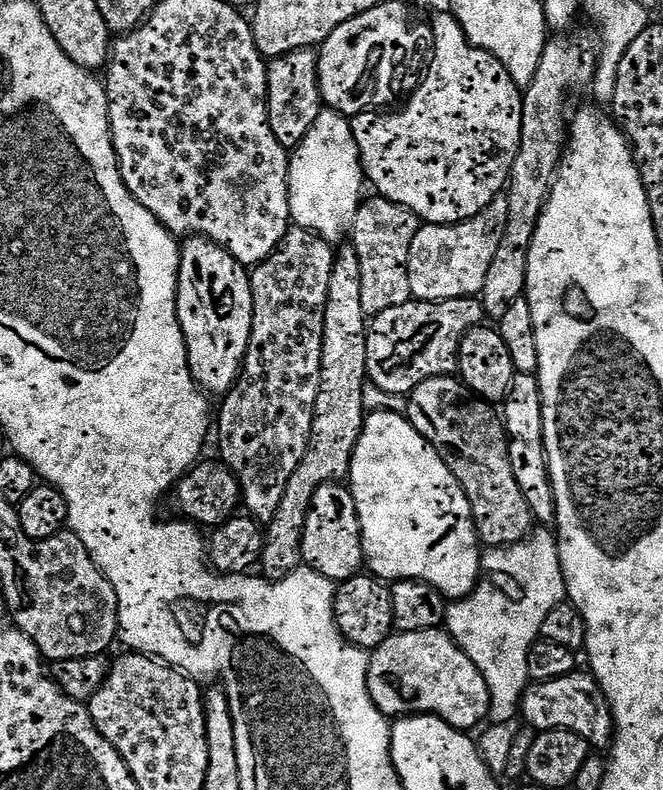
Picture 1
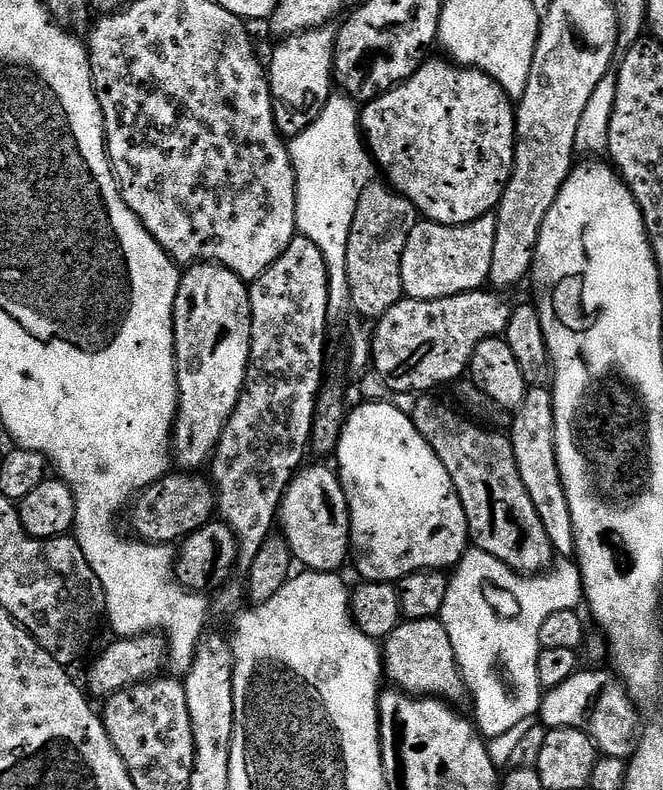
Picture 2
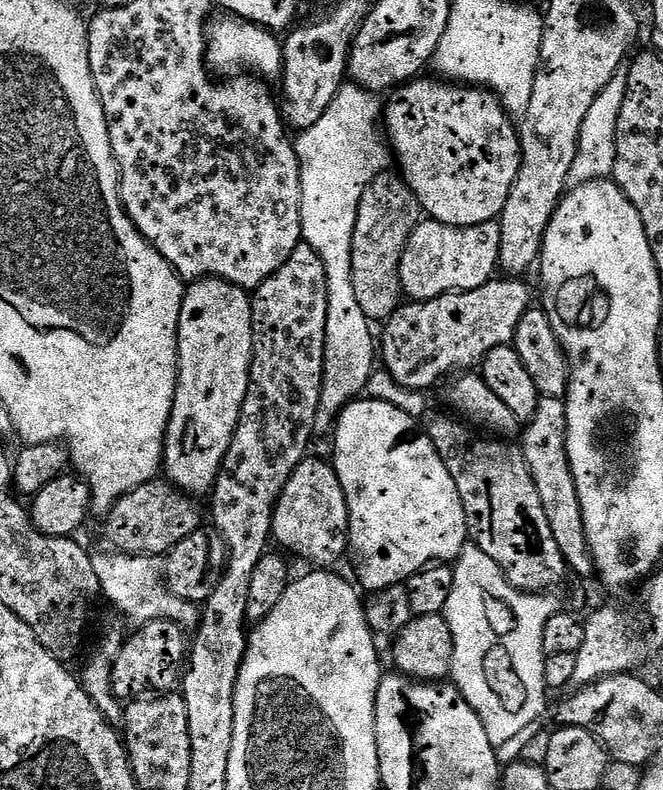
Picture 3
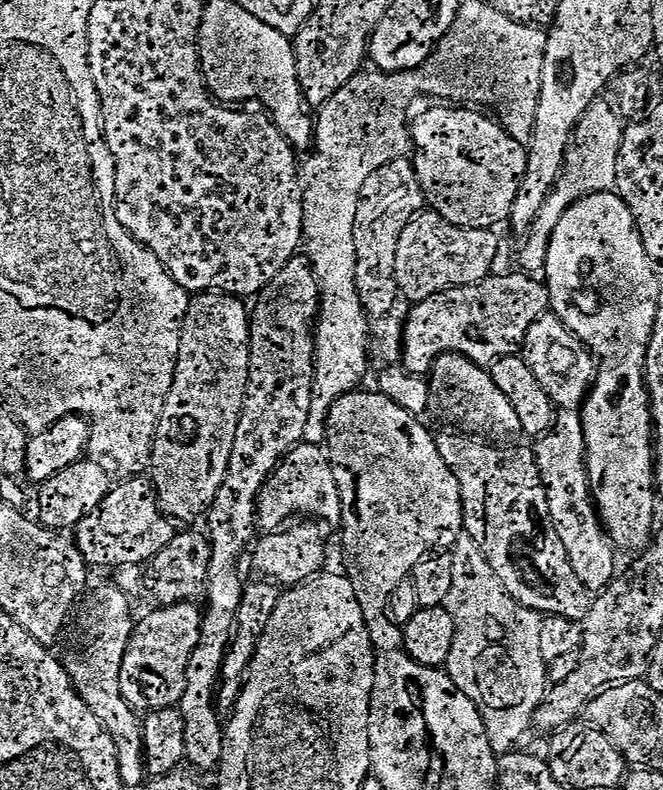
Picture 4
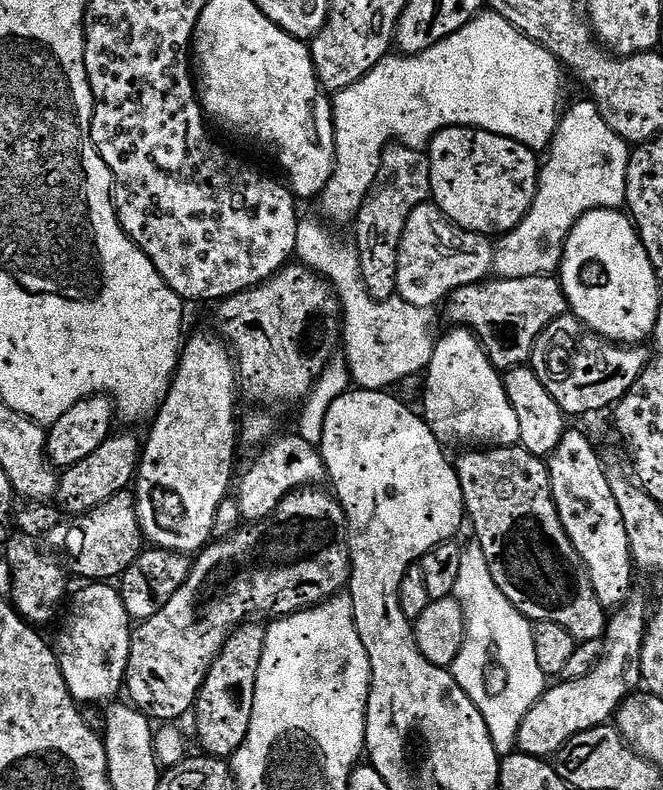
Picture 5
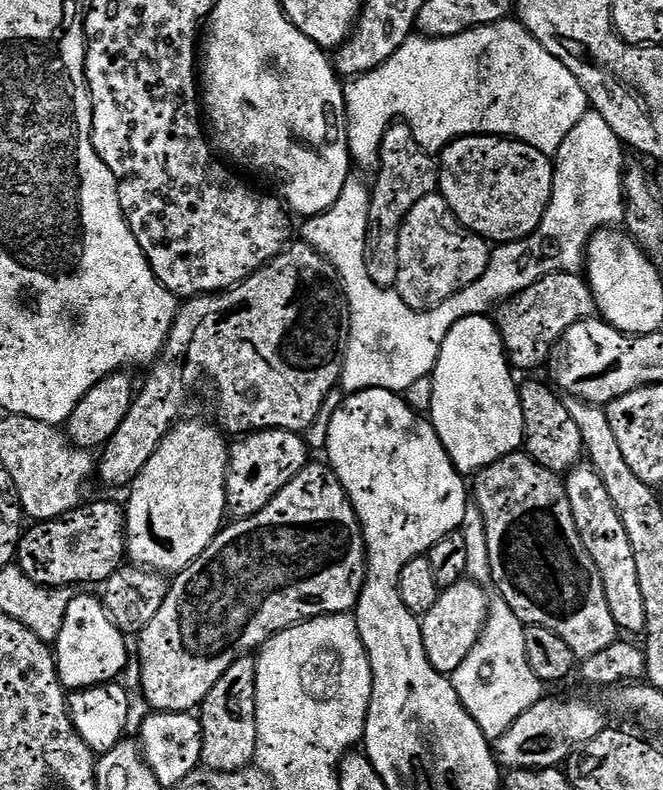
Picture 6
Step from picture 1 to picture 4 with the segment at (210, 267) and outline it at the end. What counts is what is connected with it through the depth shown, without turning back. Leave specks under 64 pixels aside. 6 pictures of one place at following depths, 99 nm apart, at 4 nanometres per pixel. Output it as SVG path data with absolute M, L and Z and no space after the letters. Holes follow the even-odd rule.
M202 292L188 301L186 318L180 328L174 382L156 426L150 465L150 480L158 493L164 515L176 522L188 520L191 516L203 517L207 513L214 498L220 495L220 487L230 466L230 454L234 450L234 438L238 434L238 422L244 409L250 370L250 308L244 304L247 303L241 297L230 296L227 292Z

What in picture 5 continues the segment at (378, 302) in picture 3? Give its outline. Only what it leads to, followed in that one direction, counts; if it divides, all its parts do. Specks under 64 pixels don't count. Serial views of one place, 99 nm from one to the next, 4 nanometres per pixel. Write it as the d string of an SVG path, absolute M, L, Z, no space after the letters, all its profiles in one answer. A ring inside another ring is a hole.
M398 143L385 148L378 174L368 189L364 205L354 217L354 243L360 255L362 278L365 279L366 290L376 300L386 300L397 295L400 239L410 214L414 214L420 204L429 203L431 195L432 183L425 153Z

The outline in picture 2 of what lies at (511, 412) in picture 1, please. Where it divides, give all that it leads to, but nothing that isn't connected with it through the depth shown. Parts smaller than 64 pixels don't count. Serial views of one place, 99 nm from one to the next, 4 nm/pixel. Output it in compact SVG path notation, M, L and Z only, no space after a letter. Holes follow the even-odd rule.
M529 387L520 407L515 409L514 416L516 421L512 424L510 439L514 458L518 462L518 474L522 474L522 486L526 486L526 494L530 494L534 510L538 510L538 518L542 518L542 526L546 526L553 553L560 558L571 557L576 551L574 522L570 518L570 502L566 498L556 457L551 391L547 387Z

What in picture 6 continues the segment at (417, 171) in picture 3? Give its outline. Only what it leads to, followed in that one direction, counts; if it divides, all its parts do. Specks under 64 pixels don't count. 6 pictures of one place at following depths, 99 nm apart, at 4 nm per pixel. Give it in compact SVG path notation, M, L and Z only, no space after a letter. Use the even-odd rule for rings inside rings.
M464 136L453 144L447 144L444 151L439 153L438 192L452 213L460 219L460 223L474 235L481 236L493 245L509 244L515 240L524 240L534 234L534 230L538 230L552 193L552 165L553 161L546 154L517 140L502 136Z

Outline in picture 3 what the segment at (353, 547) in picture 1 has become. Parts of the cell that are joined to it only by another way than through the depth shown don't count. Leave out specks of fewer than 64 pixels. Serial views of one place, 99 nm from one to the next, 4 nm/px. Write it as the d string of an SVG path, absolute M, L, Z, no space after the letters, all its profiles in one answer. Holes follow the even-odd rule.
M305 458L292 472L292 476L280 489L280 498L272 510L272 535L284 548L297 552L304 560L313 560L316 566L332 566L340 555L349 551L348 547L348 507L346 494L342 490L340 480L336 476L336 469L324 460Z

